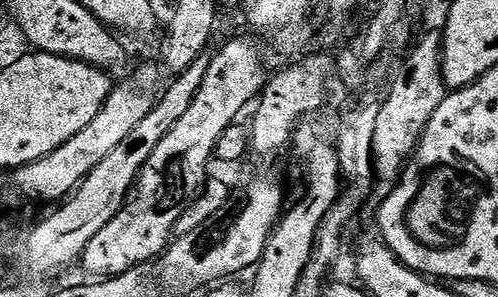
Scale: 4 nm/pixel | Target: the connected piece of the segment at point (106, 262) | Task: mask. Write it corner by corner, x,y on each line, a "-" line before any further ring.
231,39
216,55
210,56
211,64
205,73
205,81
201,81
201,89
197,97
193,97
193,105
189,105
189,110
185,112
185,117
165,133
161,145
153,149
153,157
145,161
145,165
139,171
138,180
133,188
133,198
123,206
121,213
105,225
89,241
89,245
83,250
81,264
85,270
91,274
91,277
110,277
120,275
134,267
143,267
159,258
167,250
174,236
174,226
181,215
196,198
199,192
209,181
207,175
207,166
213,163
215,146
218,145
218,139
230,126
237,123
239,114
247,106
254,104
260,98
264,87
269,80
268,73
263,72
263,59
259,56
259,51
247,39

